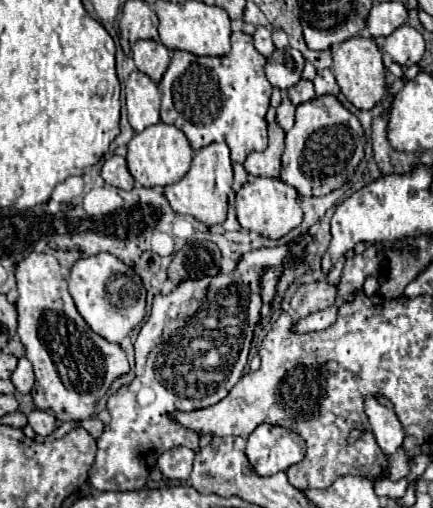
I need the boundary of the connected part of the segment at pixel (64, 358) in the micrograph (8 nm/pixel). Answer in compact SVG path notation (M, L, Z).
M28 254L16 264L16 284L18 336L34 366L36 386L30 394L36 408L52 412L60 422L90 418L96 402L108 392L112 380L130 370L124 350L98 336L78 314L60 262L54 256Z

